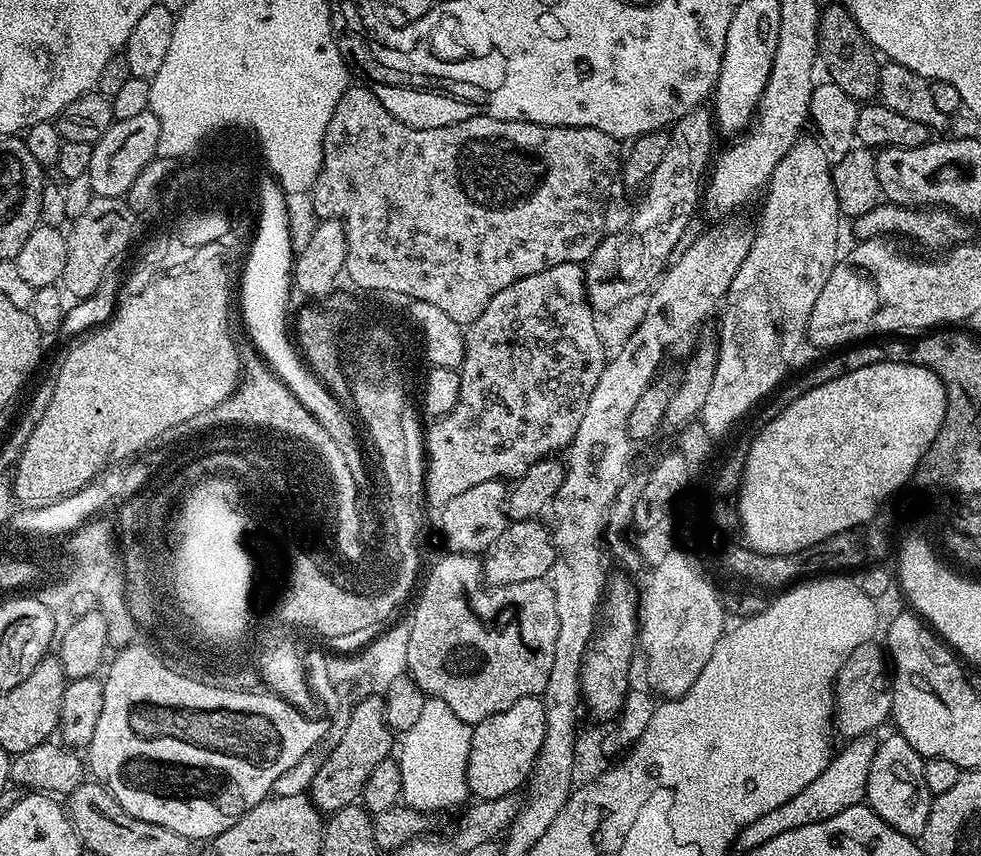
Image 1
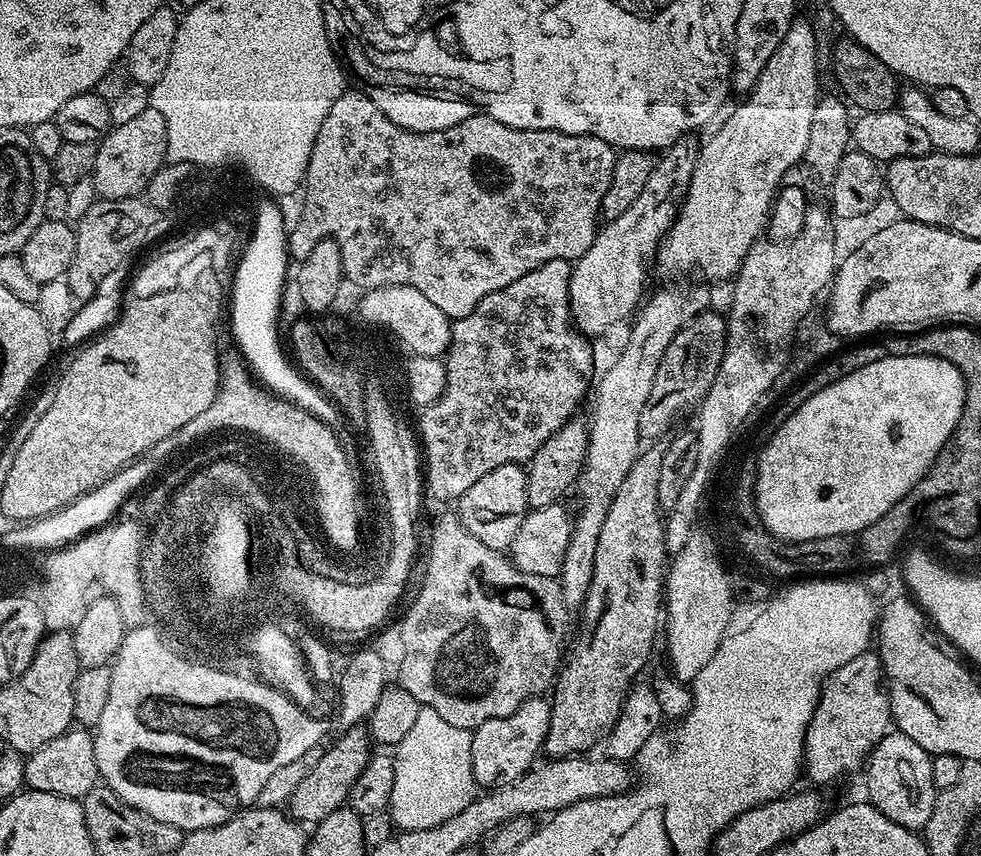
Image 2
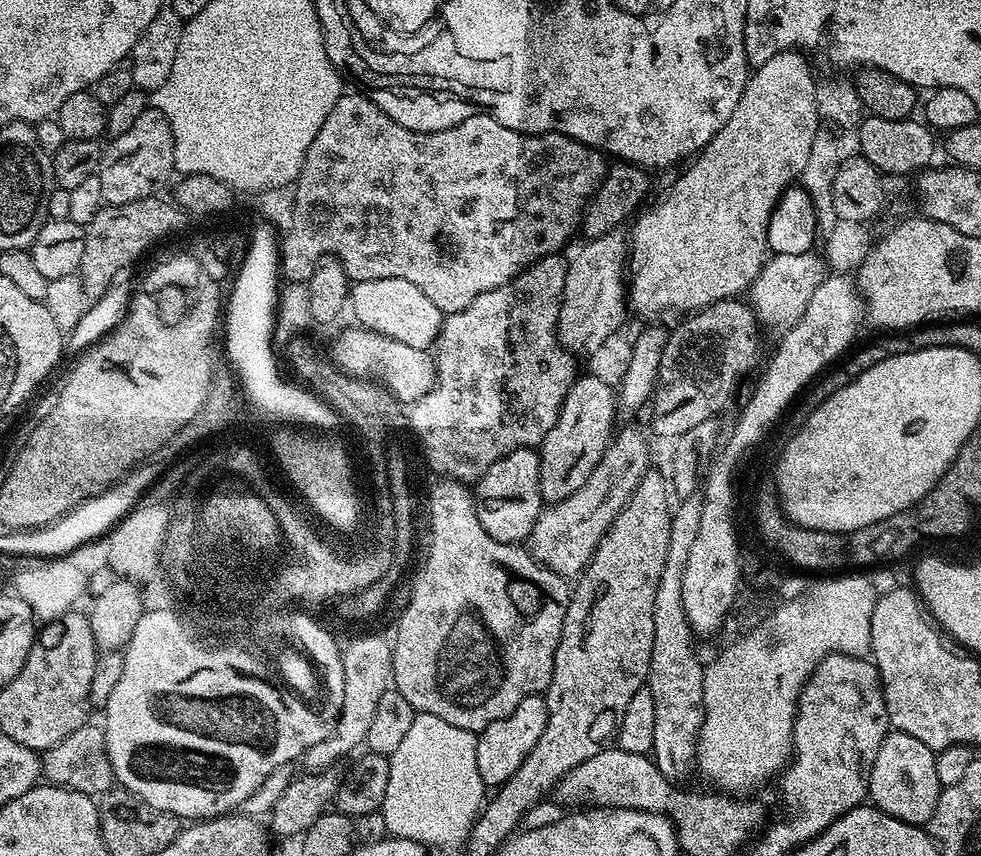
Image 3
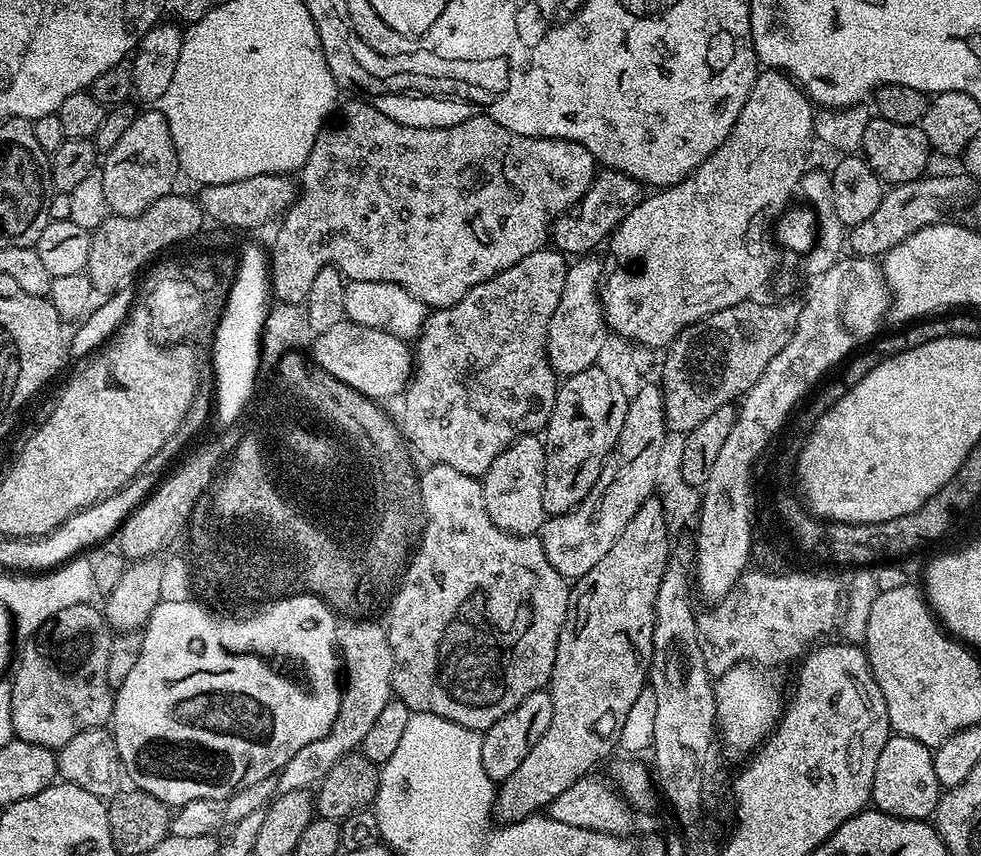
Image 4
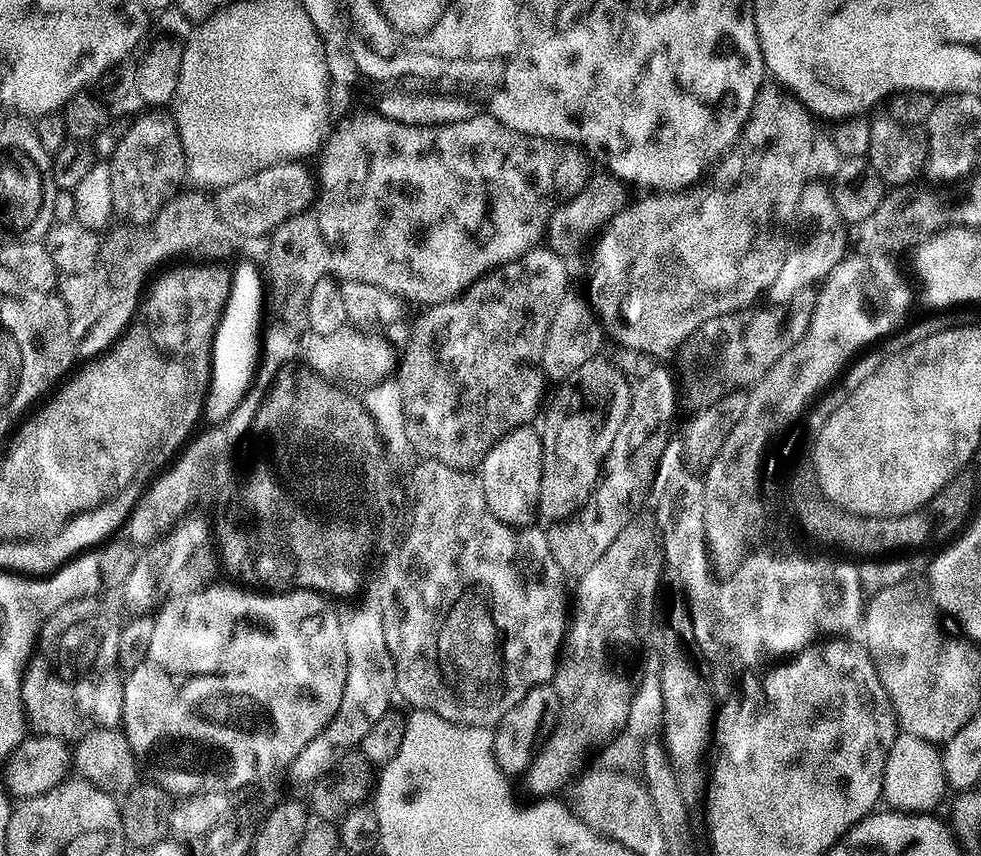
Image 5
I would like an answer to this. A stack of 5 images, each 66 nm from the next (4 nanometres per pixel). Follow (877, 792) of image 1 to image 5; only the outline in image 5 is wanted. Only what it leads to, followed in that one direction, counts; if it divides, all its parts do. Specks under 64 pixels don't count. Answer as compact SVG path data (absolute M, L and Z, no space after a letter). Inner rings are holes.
M897 734L884 763L883 803L898 812L932 812L939 806L944 792L946 793L946 781L941 749L931 740L914 738L914 734Z

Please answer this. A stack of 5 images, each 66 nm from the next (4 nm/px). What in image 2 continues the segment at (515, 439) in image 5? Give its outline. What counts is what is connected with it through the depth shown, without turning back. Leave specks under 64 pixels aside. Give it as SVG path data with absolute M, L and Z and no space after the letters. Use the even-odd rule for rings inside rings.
M507 464L498 466L498 470L490 470L490 474L478 478L478 482L474 482L474 486L470 486L470 490L466 490L466 494L455 501L454 508L461 526L474 534L474 538L478 538L482 546L507 549L514 534L518 534L524 515L530 510L527 471L518 464Z

